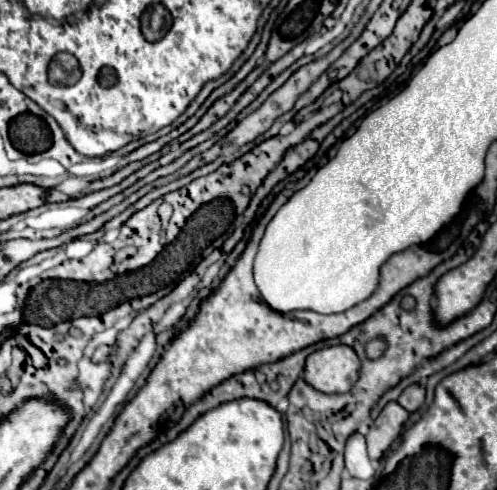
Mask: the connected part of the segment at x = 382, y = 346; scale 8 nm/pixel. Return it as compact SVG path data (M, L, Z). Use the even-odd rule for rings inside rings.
M374 339L366 345L366 357L368 359L378 359L386 351L386 343L382 339Z

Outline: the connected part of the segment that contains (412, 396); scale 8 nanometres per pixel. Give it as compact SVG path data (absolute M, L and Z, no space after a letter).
M410 385L410 387L406 387L404 393L398 397L398 403L400 403L406 411L414 413L414 411L420 409L420 405L424 403L424 389L422 389L420 385Z

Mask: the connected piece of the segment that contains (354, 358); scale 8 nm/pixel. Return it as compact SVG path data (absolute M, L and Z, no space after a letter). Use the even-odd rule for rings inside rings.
M348 345L326 347L310 353L304 367L304 381L316 391L334 395L346 393L358 381L358 355Z

